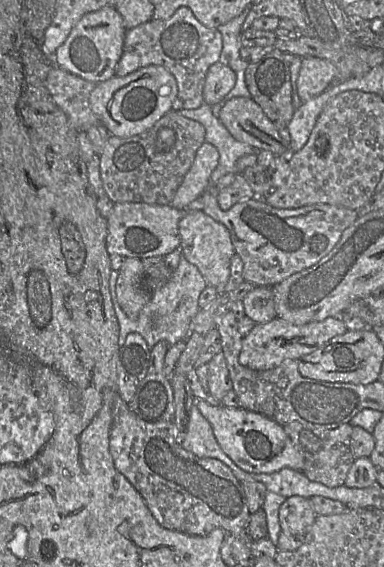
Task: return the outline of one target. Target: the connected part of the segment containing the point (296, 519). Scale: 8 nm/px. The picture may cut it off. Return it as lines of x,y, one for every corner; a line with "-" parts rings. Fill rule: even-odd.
290,496
279,508
281,530
287,535
305,535
316,517
310,498
303,496

